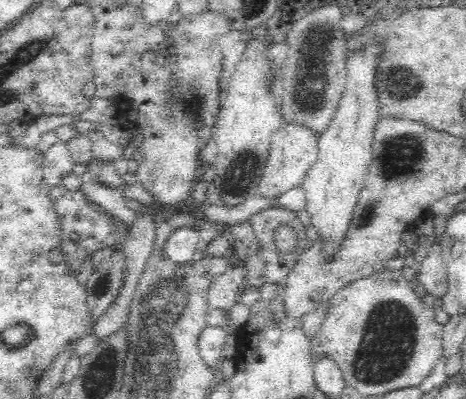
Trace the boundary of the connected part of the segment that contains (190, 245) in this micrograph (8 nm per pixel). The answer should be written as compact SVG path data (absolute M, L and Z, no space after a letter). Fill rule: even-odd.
M183 226L168 237L163 252L171 261L174 261L174 264L183 264L193 259L199 246L202 246L202 243L198 228Z

